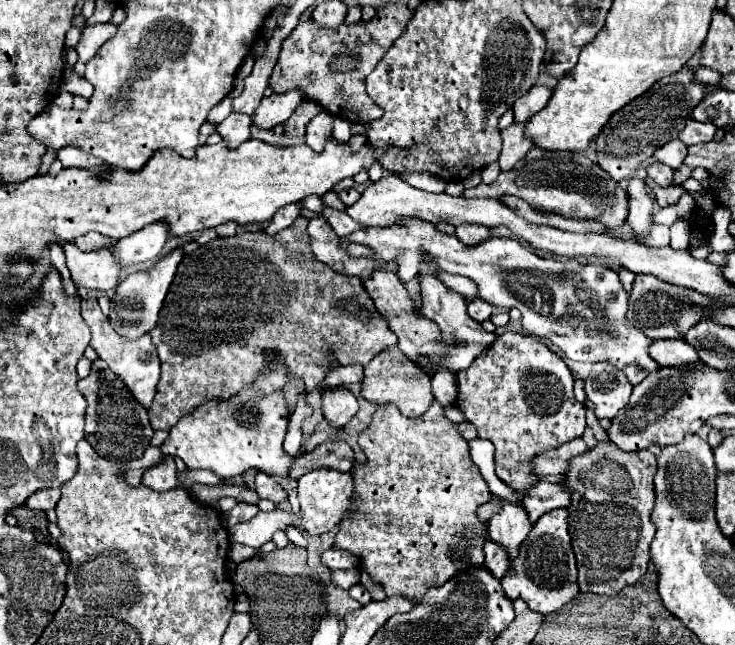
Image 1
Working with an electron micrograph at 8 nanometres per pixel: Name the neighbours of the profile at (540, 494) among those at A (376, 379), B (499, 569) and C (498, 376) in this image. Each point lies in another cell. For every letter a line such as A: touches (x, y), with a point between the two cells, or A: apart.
A: apart
B: apart
C: touches (532, 486)

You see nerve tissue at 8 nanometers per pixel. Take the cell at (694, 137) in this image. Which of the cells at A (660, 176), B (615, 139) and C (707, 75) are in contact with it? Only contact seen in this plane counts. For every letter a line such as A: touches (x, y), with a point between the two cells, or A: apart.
A: apart
B: touches (683, 128)
C: apart

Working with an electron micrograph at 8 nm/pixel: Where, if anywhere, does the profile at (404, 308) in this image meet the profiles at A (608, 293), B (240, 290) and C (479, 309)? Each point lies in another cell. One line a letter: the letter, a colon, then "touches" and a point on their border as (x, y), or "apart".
A: touches (398, 277)
B: touches (378, 311)
C: apart

